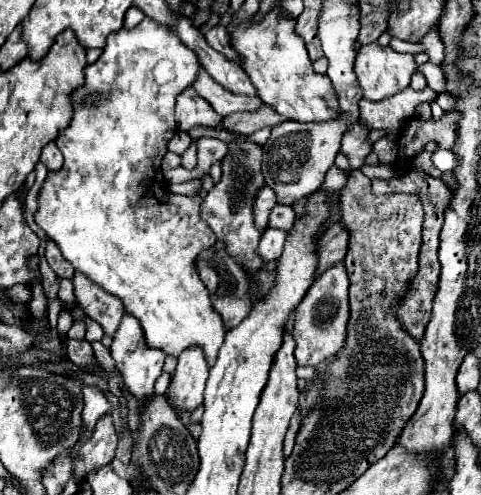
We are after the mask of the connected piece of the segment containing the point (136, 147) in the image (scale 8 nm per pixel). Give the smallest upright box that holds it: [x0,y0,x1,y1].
[34,17,226,365]

